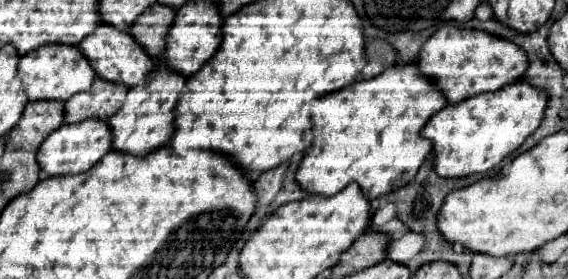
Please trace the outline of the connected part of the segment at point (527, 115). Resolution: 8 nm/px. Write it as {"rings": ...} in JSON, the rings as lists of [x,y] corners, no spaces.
{"rings":[[[516,81],[516,85],[508,85],[496,93],[480,93],[456,105],[448,103],[420,131],[432,143],[436,173],[440,177],[468,177],[490,171],[538,129],[546,103],[544,93],[526,81]]]}

